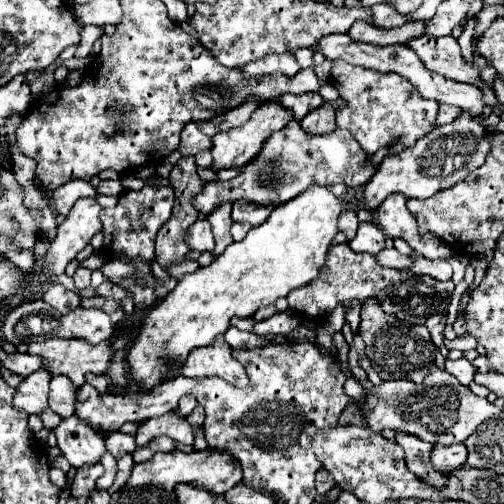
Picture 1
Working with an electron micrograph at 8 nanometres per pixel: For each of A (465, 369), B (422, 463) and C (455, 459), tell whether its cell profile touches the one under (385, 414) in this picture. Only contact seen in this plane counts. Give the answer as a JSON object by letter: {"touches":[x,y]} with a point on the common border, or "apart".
{"A":{"touches":[455,378]},"B":{"touches":[416,436]},"C":{"touches":[449,444]}}

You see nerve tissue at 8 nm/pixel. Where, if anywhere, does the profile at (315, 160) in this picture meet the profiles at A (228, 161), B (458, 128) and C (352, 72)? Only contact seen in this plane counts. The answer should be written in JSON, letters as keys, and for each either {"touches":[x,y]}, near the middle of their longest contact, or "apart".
{"A":{"touches":[264,141]},"B":{"touches":[371,176]},"C":{"touches":[355,139]}}

